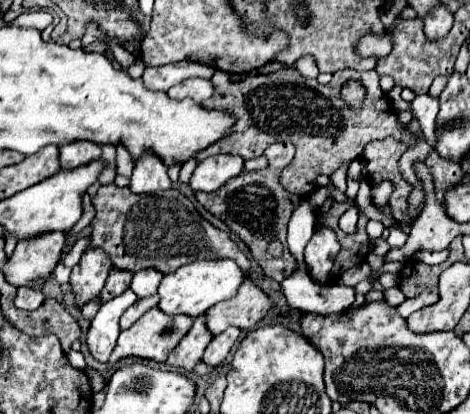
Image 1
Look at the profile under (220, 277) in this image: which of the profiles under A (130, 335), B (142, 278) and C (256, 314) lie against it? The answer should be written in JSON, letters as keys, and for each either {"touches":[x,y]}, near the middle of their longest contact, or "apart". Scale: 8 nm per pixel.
{"A":{"touches":[175,314]},"B":{"touches":[159,283]},"C":{"touches":[230,297]}}

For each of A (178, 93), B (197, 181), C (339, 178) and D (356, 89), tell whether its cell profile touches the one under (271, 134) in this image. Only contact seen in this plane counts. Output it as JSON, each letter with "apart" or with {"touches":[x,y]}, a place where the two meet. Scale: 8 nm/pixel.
{"A":{"touches":[211,94]},"B":{"touches":[224,152]},"C":{"touches":[338,167]},"D":{"touches":[345,102]}}

